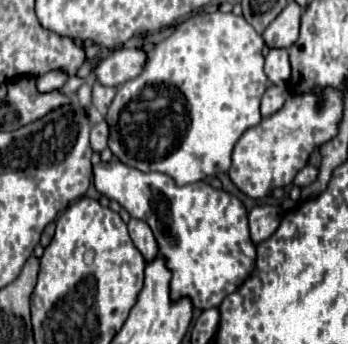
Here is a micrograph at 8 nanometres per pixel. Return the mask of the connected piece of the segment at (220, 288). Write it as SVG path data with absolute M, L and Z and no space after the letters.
M112 159L108 163L100 161L98 165L92 167L92 173L94 173L94 187L102 195L118 201L132 217L146 219L146 223L150 225L158 241L160 255L166 259L166 265L172 271L170 281L172 299L190 297L192 305L198 309L218 307L222 299L230 295L230 291L236 291L238 283L242 283L242 279L246 279L246 275L250 275L250 271L254 269L256 249L248 233L248 215L244 205L234 195L222 189L214 189L204 181L180 187L174 183L174 179L170 179L164 173L144 173L138 171L136 167L124 165L118 159Z

